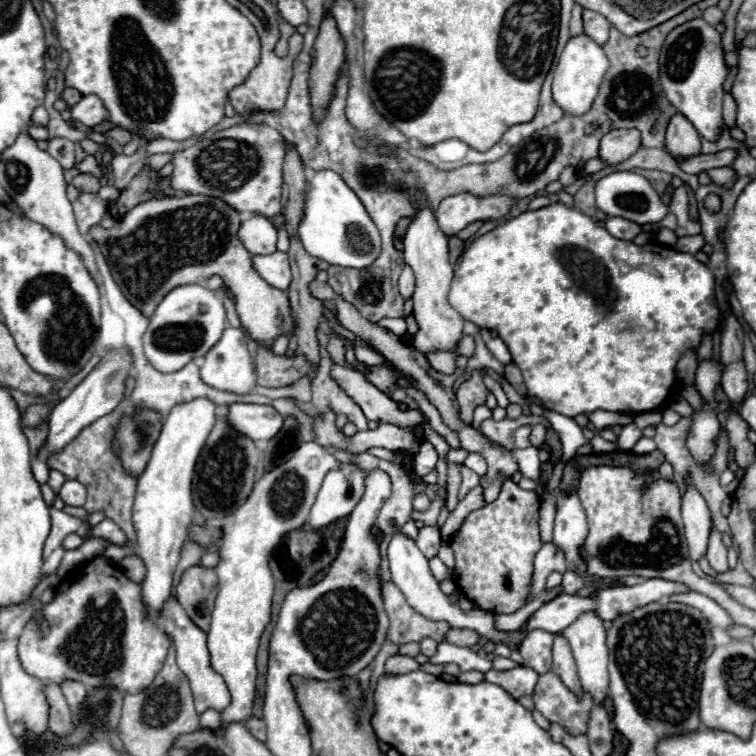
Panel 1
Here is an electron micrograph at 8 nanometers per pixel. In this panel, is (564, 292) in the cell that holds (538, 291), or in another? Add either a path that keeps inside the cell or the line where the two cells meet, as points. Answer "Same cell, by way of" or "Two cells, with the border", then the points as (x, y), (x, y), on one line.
Same cell, by way of (550, 285)

